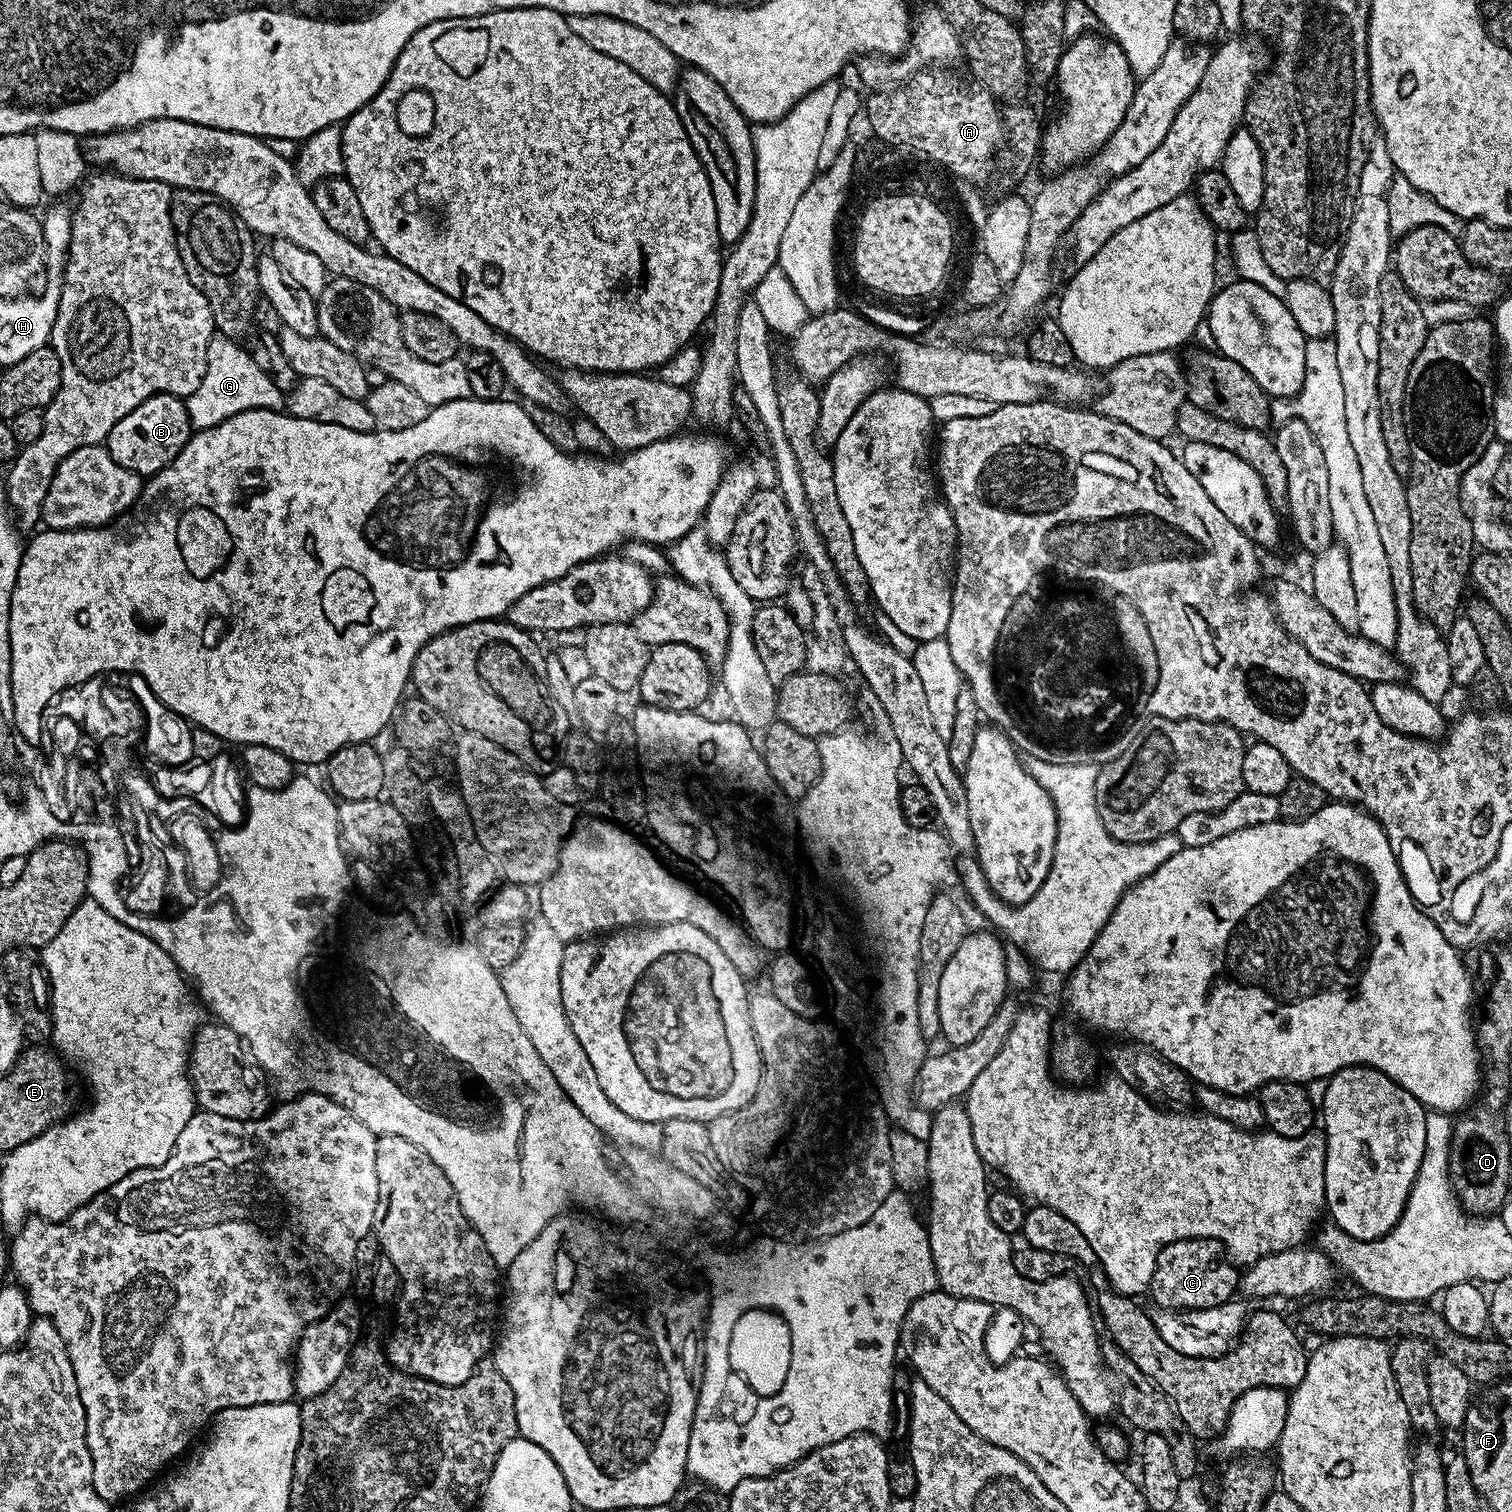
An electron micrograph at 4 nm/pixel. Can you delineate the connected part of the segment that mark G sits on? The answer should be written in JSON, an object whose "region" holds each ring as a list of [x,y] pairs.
{"region":[[[214,334],[210,338],[202,386],[198,386],[198,390],[194,390],[194,394],[186,400],[188,417],[193,429],[218,426],[226,418],[242,414],[246,410],[255,408],[280,410],[285,407],[285,393],[280,392],[278,387],[270,382],[270,378],[258,368],[258,362],[254,362],[251,354],[236,344],[239,343],[230,336]]]}

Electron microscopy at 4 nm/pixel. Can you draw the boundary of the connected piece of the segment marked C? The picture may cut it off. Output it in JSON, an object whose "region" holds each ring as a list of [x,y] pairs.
{"region":[[[1175,1240],[1158,1254],[1150,1293],[1152,1304],[1159,1308],[1209,1308],[1225,1304],[1237,1295],[1242,1276],[1232,1262],[1220,1264],[1222,1245],[1218,1240]]]}

